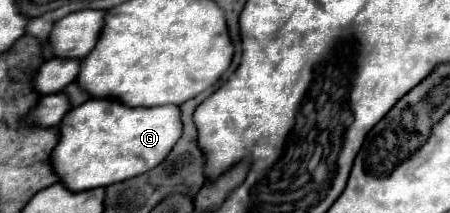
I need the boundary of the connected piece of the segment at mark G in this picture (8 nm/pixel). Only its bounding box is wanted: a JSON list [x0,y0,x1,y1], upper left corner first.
[52,99,182,191]

